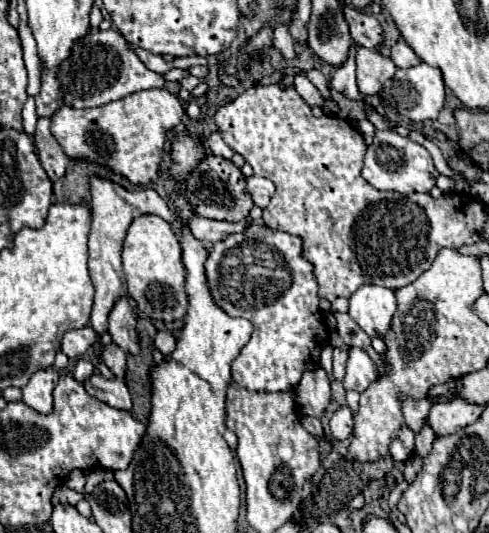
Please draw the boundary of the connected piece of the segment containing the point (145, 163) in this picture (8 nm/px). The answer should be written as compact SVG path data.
M146 89L94 109L70 109L64 105L52 115L50 129L70 159L96 161L128 177L134 185L148 185L158 177L166 133L182 121L182 115L184 107L178 97L166 89Z

